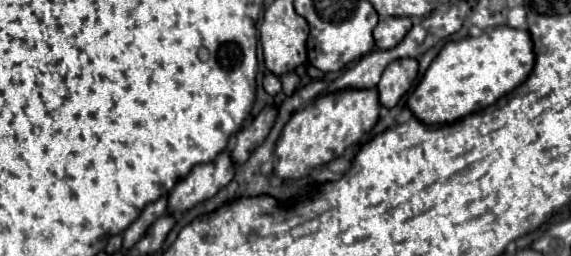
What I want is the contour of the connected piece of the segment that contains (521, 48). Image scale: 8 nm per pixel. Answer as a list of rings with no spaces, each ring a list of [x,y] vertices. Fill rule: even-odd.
[[[502,25],[484,31],[480,37],[450,41],[442,47],[422,81],[410,93],[408,107],[420,121],[430,125],[458,121],[470,113],[486,109],[522,85],[532,73],[534,63],[534,43],[526,29]]]

